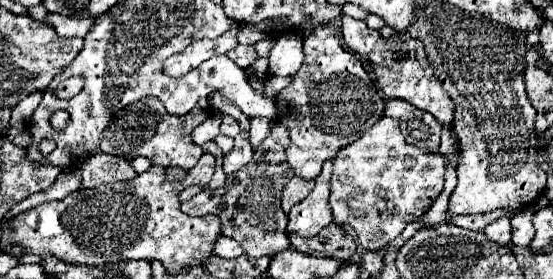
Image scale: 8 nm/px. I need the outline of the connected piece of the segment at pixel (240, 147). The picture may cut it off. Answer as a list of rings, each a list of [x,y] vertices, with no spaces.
[[[235,108],[235,112],[231,114],[239,126],[241,126],[241,134],[235,136],[235,146],[229,154],[225,154],[225,160],[223,160],[223,170],[227,174],[233,174],[235,170],[243,168],[251,156],[253,156],[253,148],[249,146],[249,122],[251,118],[249,116],[243,116],[243,112],[239,112],[239,108]]]

